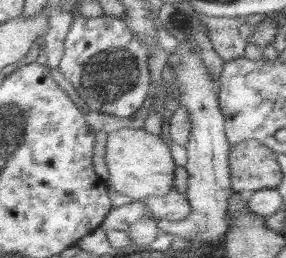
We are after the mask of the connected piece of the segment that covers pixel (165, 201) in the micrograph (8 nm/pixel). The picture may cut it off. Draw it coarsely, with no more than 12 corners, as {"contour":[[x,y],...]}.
{"contour":[[172,192],[139,200],[154,217],[181,221],[192,214],[187,195]]}

